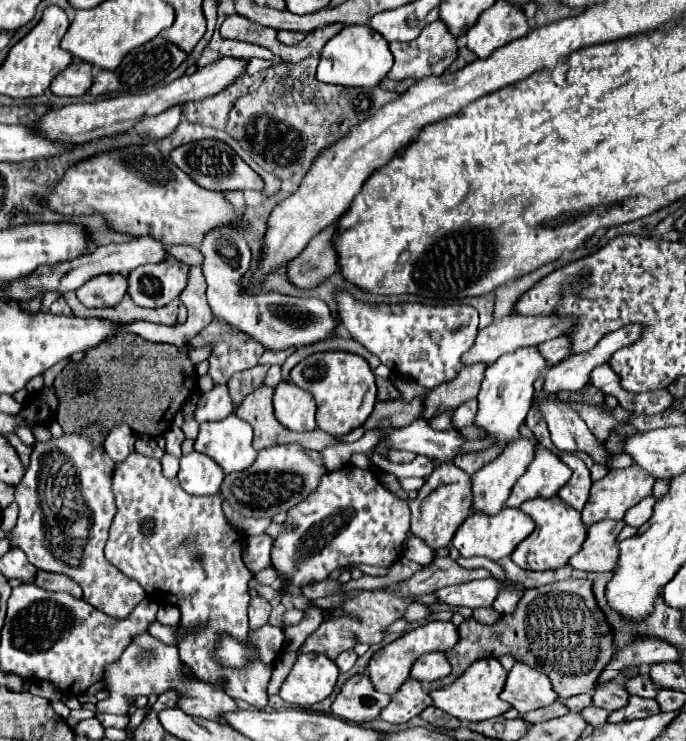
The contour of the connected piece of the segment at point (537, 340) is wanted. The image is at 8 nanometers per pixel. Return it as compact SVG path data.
M506 316L502 320L496 320L492 322L490 326L482 328L476 336L476 342L474 346L468 350L468 354L464 354L464 364L476 364L476 362L482 362L486 366L490 366L492 362L496 362L502 354L508 354L508 352L514 352L518 348L524 348L524 346L538 346L546 340L552 340L552 338L558 338L560 334L564 334L570 326L572 326L572 320L574 318L556 318L556 316Z

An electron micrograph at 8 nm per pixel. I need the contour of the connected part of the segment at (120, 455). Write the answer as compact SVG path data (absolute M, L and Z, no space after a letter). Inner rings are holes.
M126 424L113 428L104 442L104 450L115 463L123 462L135 451L136 434Z

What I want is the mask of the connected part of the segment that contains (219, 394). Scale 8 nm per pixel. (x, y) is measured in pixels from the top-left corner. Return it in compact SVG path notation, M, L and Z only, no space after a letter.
M214 386L210 392L202 394L194 412L194 420L198 424L202 422L212 422L212 420L222 420L228 414L232 414L234 406L228 394L226 386Z

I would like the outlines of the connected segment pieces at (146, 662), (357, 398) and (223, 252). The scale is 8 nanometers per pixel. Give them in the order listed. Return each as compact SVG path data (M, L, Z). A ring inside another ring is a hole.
M150 634L136 636L128 644L120 660L116 660L114 666L108 666L108 670L104 670L104 684L108 690L108 698L96 704L97 713L128 714L130 702L134 702L138 696L160 696L168 690L174 690L178 694L178 708L192 716L222 720L224 712L238 710L236 702L226 692L218 690L208 682L200 682L198 678L184 674L184 664L178 658L176 646L168 646Z
M314 352L298 362L290 380L316 398L316 426L332 436L342 436L362 426L376 404L376 382L370 364L352 352Z
M220 226L220 230L210 230L198 250L204 254L202 274L208 284L208 304L214 316L220 316L230 326L242 330L256 342L268 346L270 350L308 346L334 334L338 322L332 318L330 308L318 298L298 298L276 292L246 296L240 292L240 278L250 266L250 248L238 226Z

